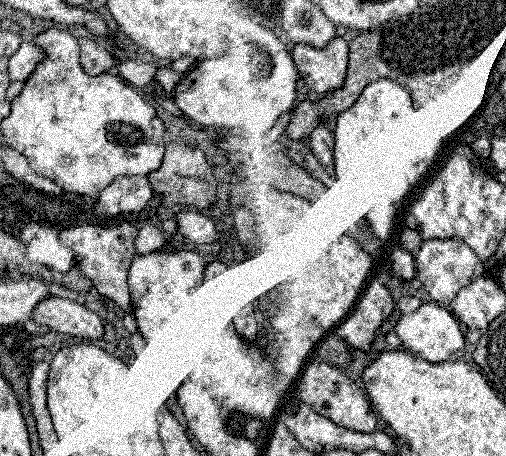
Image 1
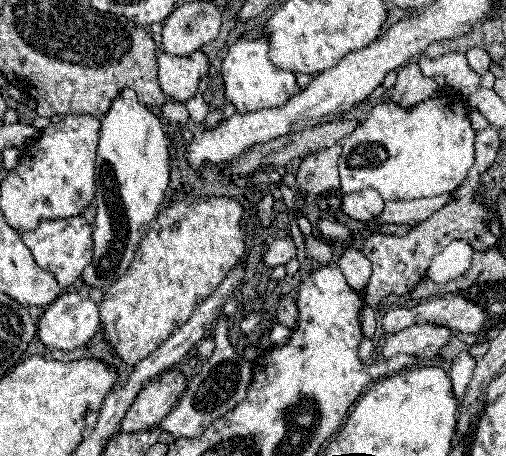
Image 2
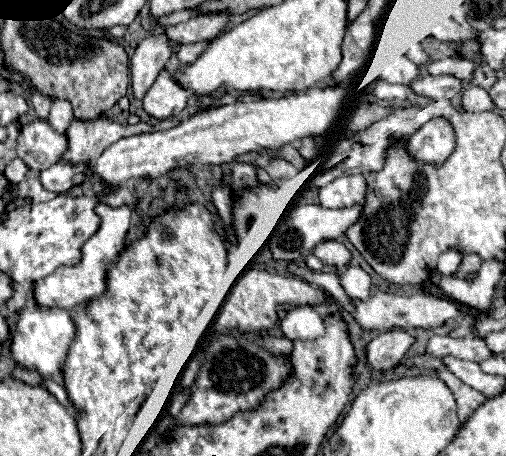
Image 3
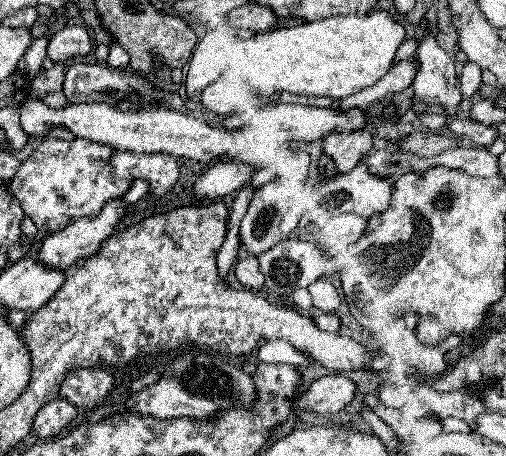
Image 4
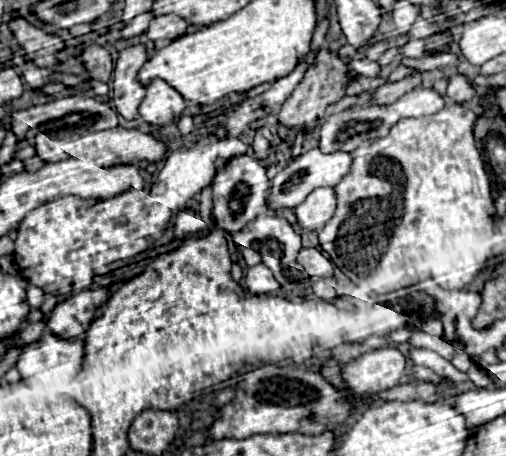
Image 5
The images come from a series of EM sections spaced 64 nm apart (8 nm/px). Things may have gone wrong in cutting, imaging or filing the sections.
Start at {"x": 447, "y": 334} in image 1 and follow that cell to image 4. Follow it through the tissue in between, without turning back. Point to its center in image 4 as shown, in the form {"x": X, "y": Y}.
{"x": 26, "y": 287}

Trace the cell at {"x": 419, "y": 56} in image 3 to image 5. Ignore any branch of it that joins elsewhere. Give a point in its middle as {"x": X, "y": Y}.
{"x": 405, "y": 13}

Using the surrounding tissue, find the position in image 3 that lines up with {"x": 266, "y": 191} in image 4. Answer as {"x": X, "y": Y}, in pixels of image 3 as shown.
{"x": 238, "y": 187}

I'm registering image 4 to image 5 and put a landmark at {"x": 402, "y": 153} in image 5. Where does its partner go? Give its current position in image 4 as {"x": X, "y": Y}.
{"x": 432, "y": 205}

